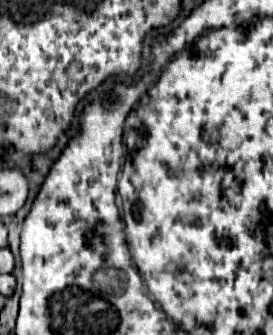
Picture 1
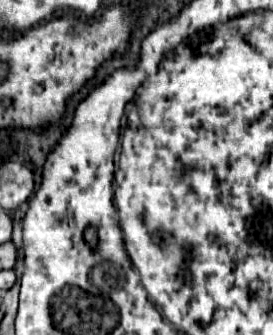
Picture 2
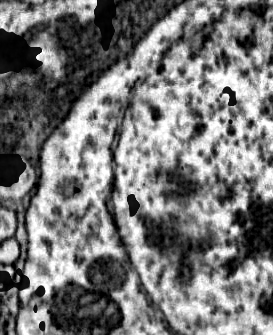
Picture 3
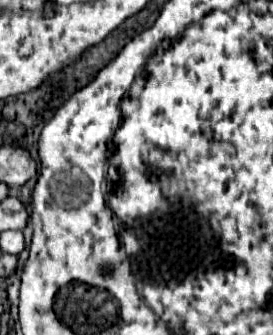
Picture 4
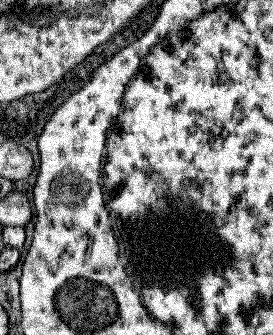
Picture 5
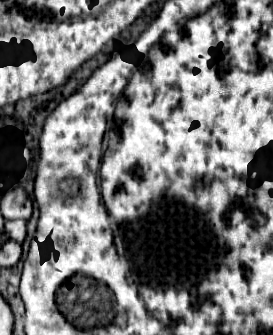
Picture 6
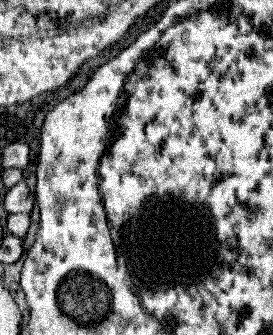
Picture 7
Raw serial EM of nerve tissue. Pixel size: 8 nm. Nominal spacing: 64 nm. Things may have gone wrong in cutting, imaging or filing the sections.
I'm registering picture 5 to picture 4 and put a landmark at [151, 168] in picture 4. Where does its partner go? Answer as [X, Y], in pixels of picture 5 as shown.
[151, 168]

